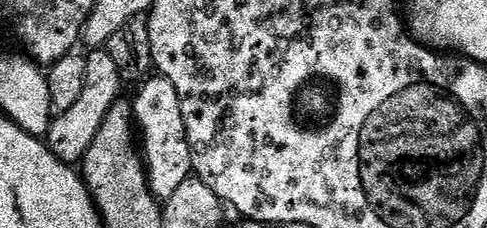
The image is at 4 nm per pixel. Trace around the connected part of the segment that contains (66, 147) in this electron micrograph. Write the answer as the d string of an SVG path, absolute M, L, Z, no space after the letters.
M90 49L85 54L85 59L87 60L87 76L83 80L83 92L79 92L79 100L75 100L73 107L67 108L67 112L54 117L47 135L49 151L60 162L70 164L80 163L84 158L87 148L91 148L95 135L99 133L99 128L103 128L103 120L107 112L111 112L113 105L119 101L119 94L117 94L119 67L111 60L108 49Z

